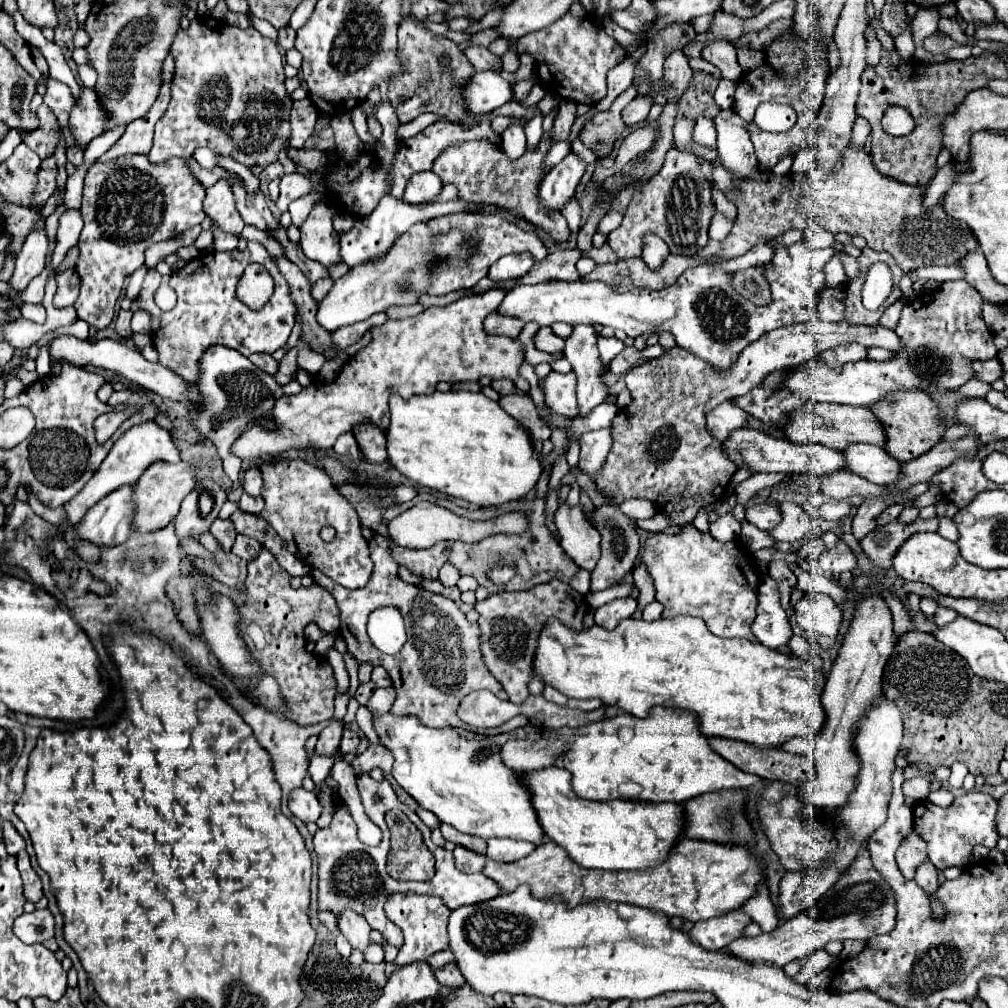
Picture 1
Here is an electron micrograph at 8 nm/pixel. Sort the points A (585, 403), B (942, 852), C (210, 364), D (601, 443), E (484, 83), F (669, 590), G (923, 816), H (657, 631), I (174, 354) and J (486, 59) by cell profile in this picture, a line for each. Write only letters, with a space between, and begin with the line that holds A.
A
B G
C
D
E
F
H
I
J

